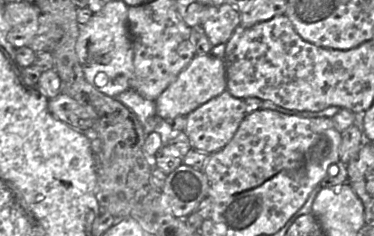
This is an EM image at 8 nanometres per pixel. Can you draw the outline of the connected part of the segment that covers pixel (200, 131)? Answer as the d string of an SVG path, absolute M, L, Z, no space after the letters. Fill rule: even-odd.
M226 90L189 113L184 132L192 149L210 155L230 142L246 115L244 99L236 98Z

